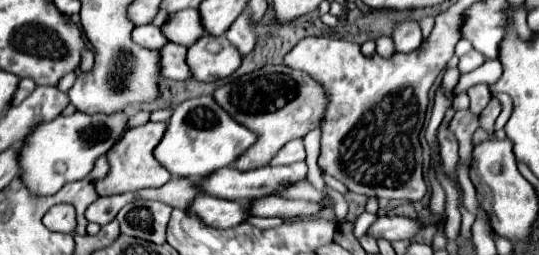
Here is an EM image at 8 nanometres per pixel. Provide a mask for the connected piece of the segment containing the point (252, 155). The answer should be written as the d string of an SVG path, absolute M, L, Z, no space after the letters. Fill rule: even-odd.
M287 65L261 67L259 71L243 75L219 87L213 97L233 119L243 123L245 127L251 127L251 131L259 135L259 143L255 143L255 147L251 147L251 151L247 151L247 155L243 155L243 159L235 163L235 169L239 171L267 165L285 143L303 139L311 129L319 129L327 107L325 89L311 75L303 75L303 71L295 71Z

